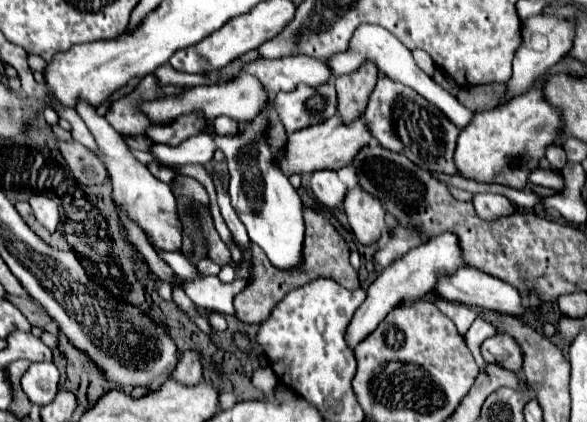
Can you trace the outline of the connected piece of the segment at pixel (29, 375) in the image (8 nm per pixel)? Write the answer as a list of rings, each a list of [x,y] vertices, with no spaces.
[[[34,362],[22,376],[22,390],[30,398],[30,402],[44,406],[54,400],[58,392],[60,372],[54,362]]]

